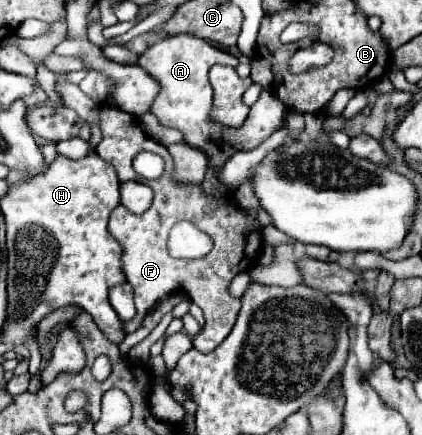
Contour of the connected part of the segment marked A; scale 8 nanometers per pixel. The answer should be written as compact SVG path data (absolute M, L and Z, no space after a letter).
M189 34L167 36L165 40L149 46L139 56L137 64L143 66L161 84L161 92L151 106L151 112L157 116L157 120L163 126L181 130L185 134L185 144L199 148L209 156L209 170L207 170L207 176L203 180L203 190L211 196L221 198L221 200L227 198L229 190L217 180L217 172L235 152L253 150L267 136L271 136L275 130L279 130L283 116L285 116L285 104L281 104L277 94L270 88L265 88L259 96L259 100L251 106L251 112L245 120L245 126L223 128L223 126L215 124L209 116L209 110L213 104L213 94L211 94L211 86L209 86L209 78L207 78L209 68L213 64L225 64L225 66L237 68L239 60L233 54L219 50L217 46L213 46L205 40L199 40L195 36L189 36Z

